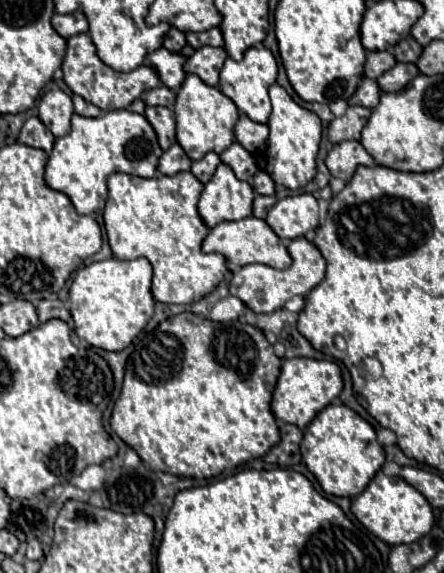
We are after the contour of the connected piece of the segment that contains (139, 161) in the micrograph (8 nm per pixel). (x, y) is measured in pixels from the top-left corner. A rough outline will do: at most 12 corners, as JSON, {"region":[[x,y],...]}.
{"region":[[72,115],[46,183],[80,215],[112,173],[154,177],[162,149],[144,115]]}

